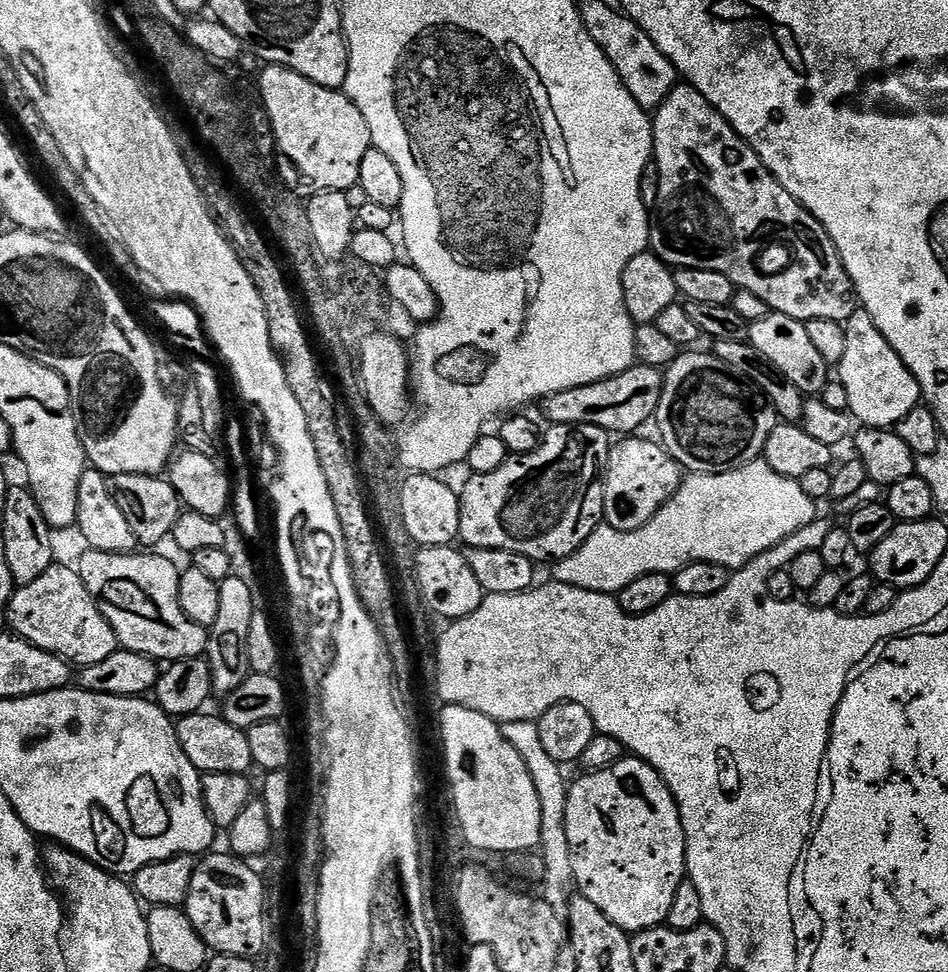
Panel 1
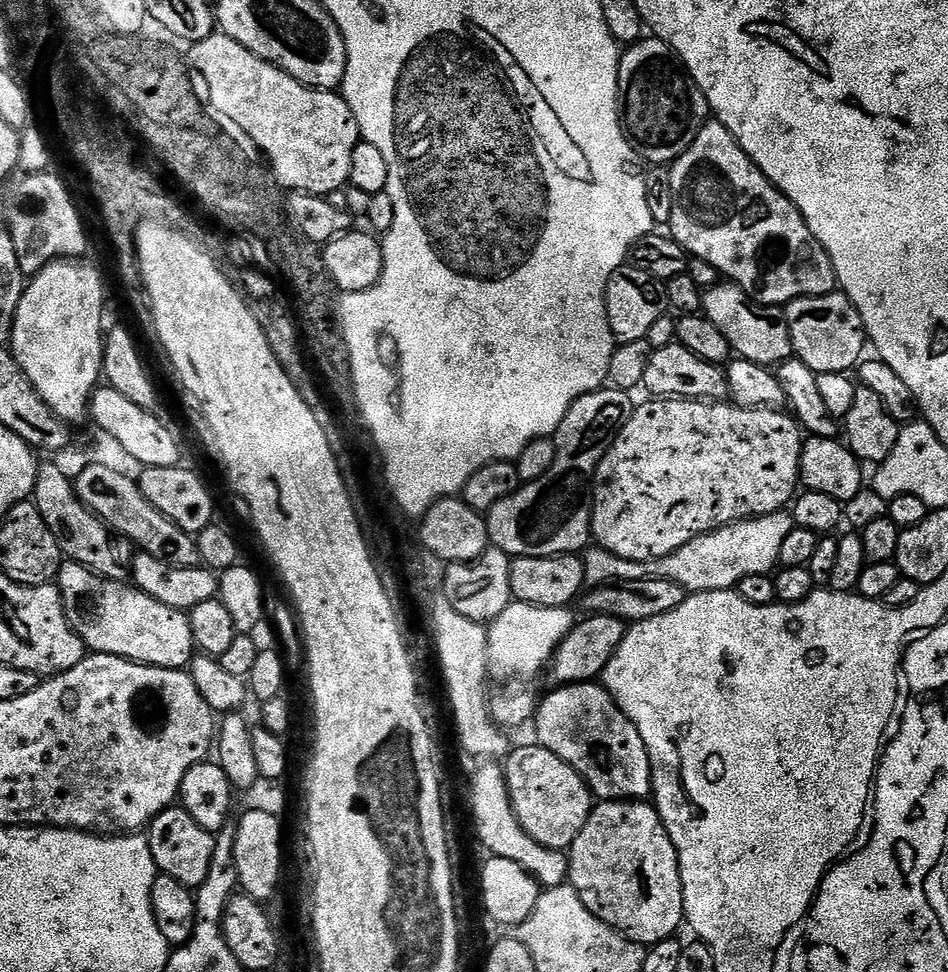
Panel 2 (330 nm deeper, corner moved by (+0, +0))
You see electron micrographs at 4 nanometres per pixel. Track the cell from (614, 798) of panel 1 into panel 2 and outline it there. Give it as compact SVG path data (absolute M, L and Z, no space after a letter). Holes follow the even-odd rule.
M606 800L597 803L593 807L586 826L582 826L582 834L578 834L578 838L574 838L572 847L568 852L568 879L572 889L580 895L582 902L598 919L606 922L614 931L622 933L625 938L634 941L638 945L651 946L663 940L673 939L677 935L676 931L679 930L680 924L682 928L685 923L684 895L682 894L682 878L680 877L680 867L678 866L678 854L674 850L674 842L670 838L666 826L660 821L660 815L658 815L651 803L642 800Z

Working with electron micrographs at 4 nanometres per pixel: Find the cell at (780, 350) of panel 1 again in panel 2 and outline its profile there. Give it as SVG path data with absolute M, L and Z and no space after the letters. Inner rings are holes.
M721 282L704 292L702 314L726 338L729 349L739 359L772 368L784 360L793 359L790 330L784 317L784 308L770 304L759 304L737 284Z

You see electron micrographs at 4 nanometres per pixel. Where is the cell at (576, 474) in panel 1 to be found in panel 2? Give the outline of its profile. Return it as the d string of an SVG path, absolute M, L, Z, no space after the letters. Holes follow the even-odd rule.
M605 386L598 392L579 396L570 406L566 418L562 418L560 429L556 431L556 453L554 466L529 484L521 483L510 498L498 502L486 514L488 521L488 539L495 547L501 548L508 557L517 556L571 556L580 554L589 547L592 535L592 481L596 479L596 471L602 458L610 450L610 446L618 438L622 426L630 422L634 411L633 397L621 388Z

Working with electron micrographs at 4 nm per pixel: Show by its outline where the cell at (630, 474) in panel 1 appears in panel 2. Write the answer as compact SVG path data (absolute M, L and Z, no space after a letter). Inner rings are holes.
M652 398L649 401L649 404L644 404L641 408L639 405L633 411L630 422L622 426L618 438L598 466L596 479L592 481L591 539L599 547L623 560L648 564L652 560L674 554L679 548L686 546L686 542L705 536L715 528L725 528L726 525L736 524L739 520L753 520L755 516L783 512L791 505L800 484L800 455L805 437L799 423L787 411L774 408L737 408L731 402L705 402L687 398Z

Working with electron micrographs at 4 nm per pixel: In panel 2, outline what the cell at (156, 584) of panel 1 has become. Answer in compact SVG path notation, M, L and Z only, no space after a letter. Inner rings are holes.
M71 562L61 563L58 587L66 618L78 638L82 638L85 649L155 668L184 670L191 665L194 645L187 611L166 606L131 583L108 580Z

